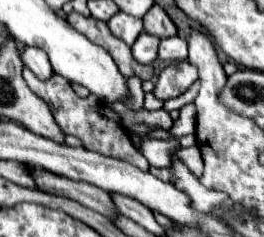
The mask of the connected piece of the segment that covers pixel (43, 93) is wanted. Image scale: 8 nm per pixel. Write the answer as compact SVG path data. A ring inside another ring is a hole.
M23 70L23 78L27 82L27 86L37 94L41 96L51 112L53 112L53 118L55 122L59 124L59 128L65 132L65 134L71 134L71 136L77 136L81 142L83 142L83 148L87 150L93 150L93 152L99 152L99 154L105 154L105 156L111 156L111 158L119 158L119 160L125 160L125 162L131 162L133 166L141 168L141 170L149 170L149 162L147 158L133 146L131 138L129 138L129 132L113 122L113 120L107 120L103 118L97 108L99 108L99 102L89 96L89 98L79 98L73 88L71 88L71 82L67 82L63 76L59 74L53 74L49 80L39 80L31 70Z

